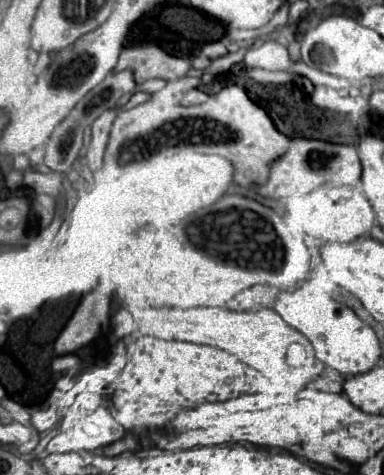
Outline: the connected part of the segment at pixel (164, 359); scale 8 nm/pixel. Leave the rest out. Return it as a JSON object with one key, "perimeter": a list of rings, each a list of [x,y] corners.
{"perimeter":[[[142,336],[128,346],[128,364],[112,386],[116,392],[110,396],[110,410],[126,430],[164,428],[184,406],[254,394],[254,378],[256,370],[220,348]]]}

